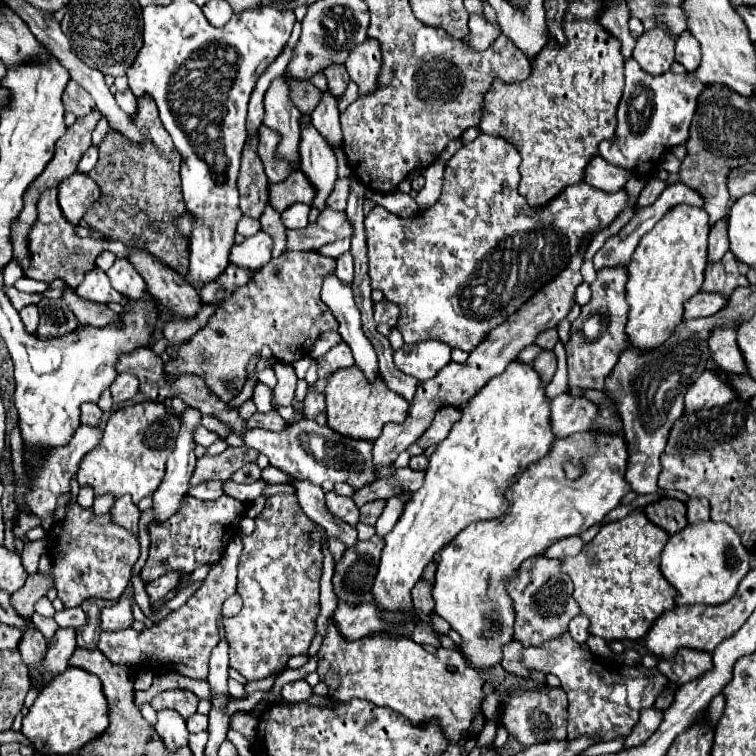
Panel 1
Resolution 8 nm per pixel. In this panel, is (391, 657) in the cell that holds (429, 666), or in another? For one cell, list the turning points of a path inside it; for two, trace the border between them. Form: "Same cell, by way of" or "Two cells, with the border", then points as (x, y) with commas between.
Same cell, by way of (427, 665), (408, 661)

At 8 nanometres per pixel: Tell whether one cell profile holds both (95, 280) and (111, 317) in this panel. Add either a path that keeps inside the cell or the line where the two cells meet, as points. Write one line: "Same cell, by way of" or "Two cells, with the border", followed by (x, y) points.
Two cells, with the border (74, 290), (75, 296), (81, 297), (83, 300), (93, 301), (95, 304), (106, 304)

